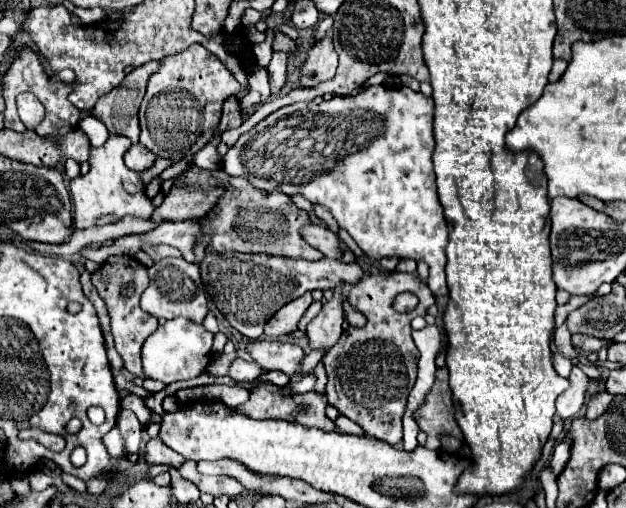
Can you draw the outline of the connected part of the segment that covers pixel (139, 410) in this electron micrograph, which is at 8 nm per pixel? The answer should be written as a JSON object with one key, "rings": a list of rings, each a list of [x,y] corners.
{"rings":[[[128,394],[126,398],[122,398],[122,406],[128,408],[128,410],[132,410],[142,424],[146,424],[148,418],[150,418],[150,414],[152,414],[152,412],[148,412],[148,408],[144,406],[142,398],[140,398],[140,396],[134,396],[134,394]]]}

